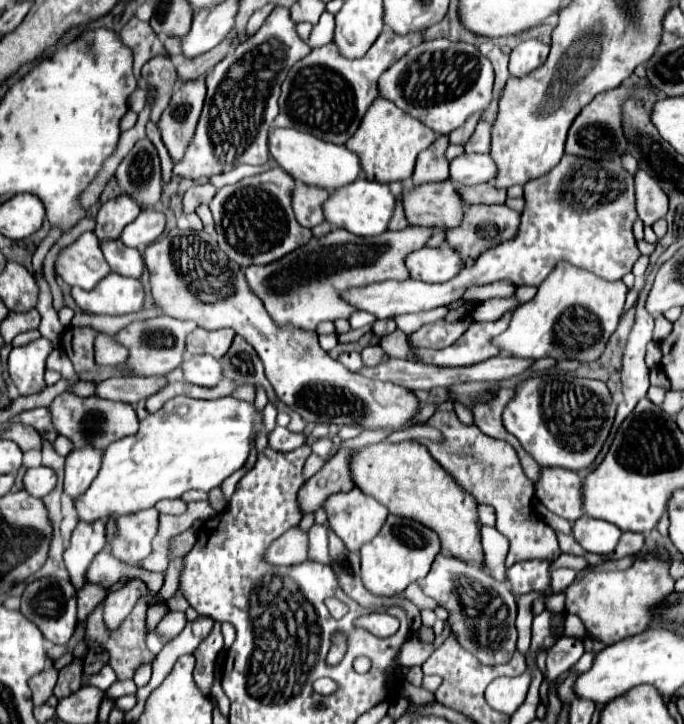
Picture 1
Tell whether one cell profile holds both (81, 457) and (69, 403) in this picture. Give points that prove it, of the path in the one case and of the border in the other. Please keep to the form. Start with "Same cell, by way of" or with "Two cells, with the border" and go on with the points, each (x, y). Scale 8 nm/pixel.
Two cells, with the border (75, 447), (81, 448), (85, 446), (93, 446), (96, 448), (101, 448), (102, 450)

